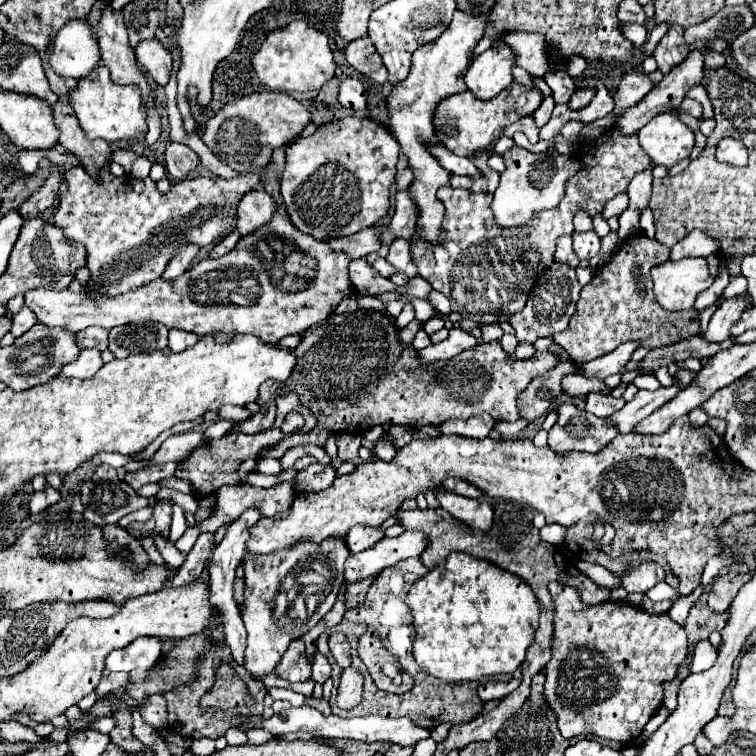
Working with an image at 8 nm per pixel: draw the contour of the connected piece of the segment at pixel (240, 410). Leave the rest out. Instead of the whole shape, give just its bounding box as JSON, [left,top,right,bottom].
[217,405,251,419]

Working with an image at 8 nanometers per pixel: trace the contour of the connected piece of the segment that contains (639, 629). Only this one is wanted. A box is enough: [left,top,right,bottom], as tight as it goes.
[545,581,687,743]

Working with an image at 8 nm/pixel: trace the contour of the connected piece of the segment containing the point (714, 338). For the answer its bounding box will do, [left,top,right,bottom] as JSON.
[703,295,751,343]

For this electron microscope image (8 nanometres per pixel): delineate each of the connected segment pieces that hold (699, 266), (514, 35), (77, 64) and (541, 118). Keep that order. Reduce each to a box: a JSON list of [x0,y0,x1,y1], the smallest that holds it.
[[651,257,713,311],[503,31,549,76],[49,21,101,81],[533,97,555,127]]

